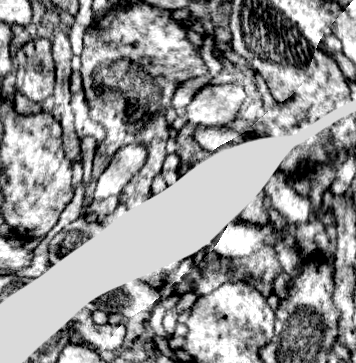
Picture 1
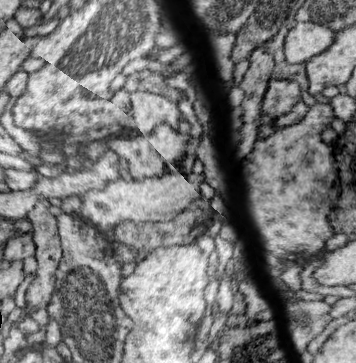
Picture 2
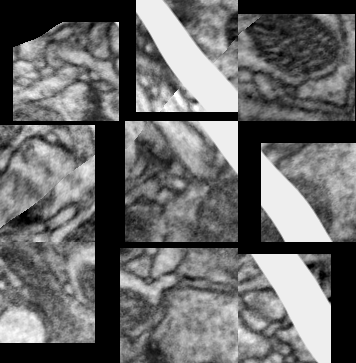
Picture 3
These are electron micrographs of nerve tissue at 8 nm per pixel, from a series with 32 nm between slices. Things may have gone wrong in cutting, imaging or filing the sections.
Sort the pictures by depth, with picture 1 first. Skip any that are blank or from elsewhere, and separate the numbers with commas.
1, 2, 3

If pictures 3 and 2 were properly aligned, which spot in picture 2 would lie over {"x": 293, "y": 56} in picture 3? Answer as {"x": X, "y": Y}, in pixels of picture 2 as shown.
{"x": 122, "y": 37}

